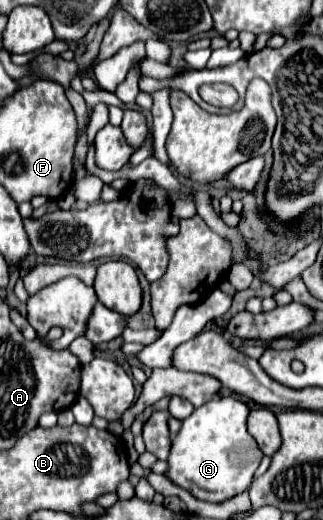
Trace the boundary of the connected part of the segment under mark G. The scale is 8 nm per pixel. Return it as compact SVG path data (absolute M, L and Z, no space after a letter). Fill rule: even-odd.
M234 395L216 397L198 407L182 421L182 429L172 441L166 475L196 499L210 503L220 503L242 493L252 483L252 475L262 461L262 451L246 427L248 415L248 403Z

